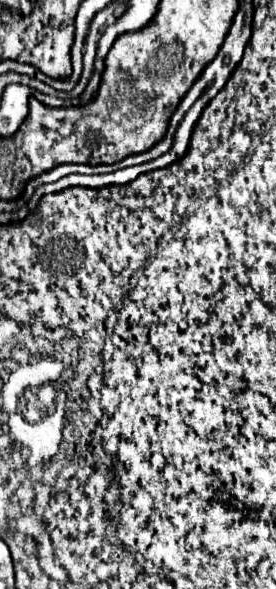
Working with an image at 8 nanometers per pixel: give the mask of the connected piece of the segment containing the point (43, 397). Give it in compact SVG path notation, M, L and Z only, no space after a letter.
M46 383L42 386L39 386L36 390L36 394L37 398L39 398L39 403L43 404L43 406L46 408L46 411L55 405L57 390L52 383Z

